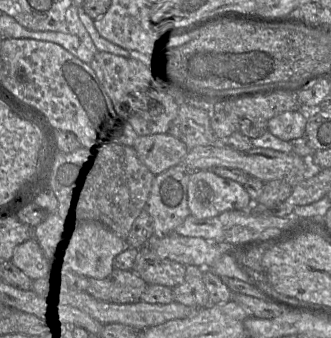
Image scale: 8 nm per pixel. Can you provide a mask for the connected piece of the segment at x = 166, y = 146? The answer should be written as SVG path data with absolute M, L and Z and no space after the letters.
M169 133L139 137L136 146L139 160L155 176L179 165L188 151L181 140Z

